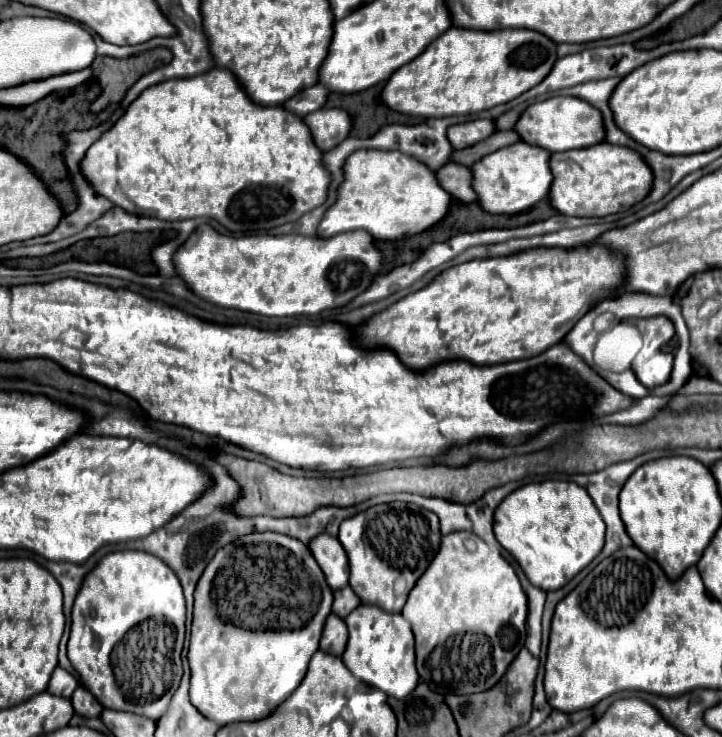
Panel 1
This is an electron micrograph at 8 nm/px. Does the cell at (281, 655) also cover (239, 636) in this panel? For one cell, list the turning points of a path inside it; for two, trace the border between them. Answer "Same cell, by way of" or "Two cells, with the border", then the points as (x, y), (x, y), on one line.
Same cell, by way of (274, 642)

